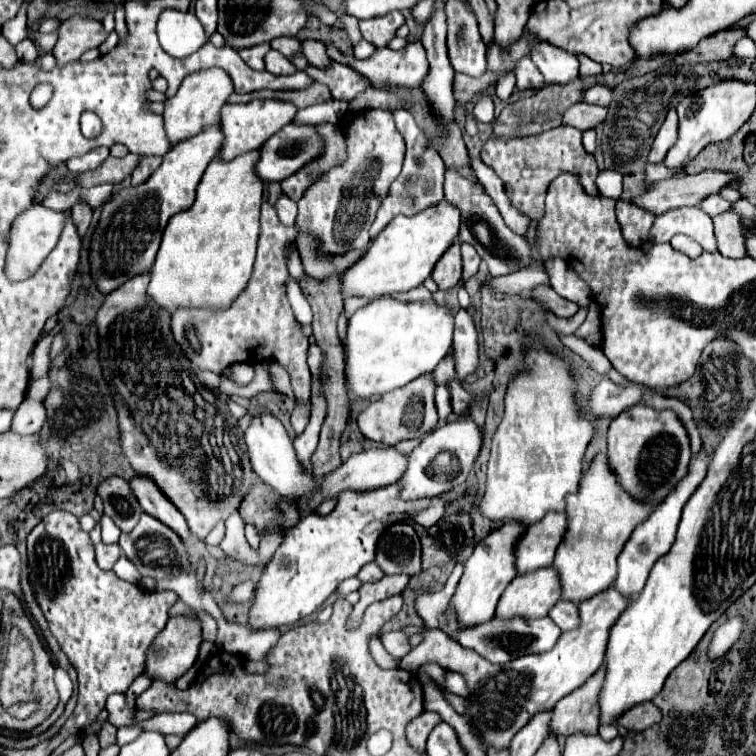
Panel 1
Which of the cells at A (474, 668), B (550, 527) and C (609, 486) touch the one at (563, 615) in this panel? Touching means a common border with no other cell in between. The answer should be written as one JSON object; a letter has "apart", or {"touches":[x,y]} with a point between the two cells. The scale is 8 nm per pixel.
{"A":{"touches":[579,621]},"B":"apart","C":{"touches":[570,601]}}

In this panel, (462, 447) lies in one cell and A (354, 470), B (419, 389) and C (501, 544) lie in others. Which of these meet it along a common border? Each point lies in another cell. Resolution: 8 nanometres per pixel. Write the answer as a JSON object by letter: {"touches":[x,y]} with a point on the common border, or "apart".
{"A":{"touches":[405,469]},"B":{"touches":[428,432]},"C":"apart"}

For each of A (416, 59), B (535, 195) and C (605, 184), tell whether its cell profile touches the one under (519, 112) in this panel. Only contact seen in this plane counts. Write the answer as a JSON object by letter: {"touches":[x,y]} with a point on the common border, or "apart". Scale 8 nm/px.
{"A":"apart","B":{"touches":[525,135]},"C":"apart"}

